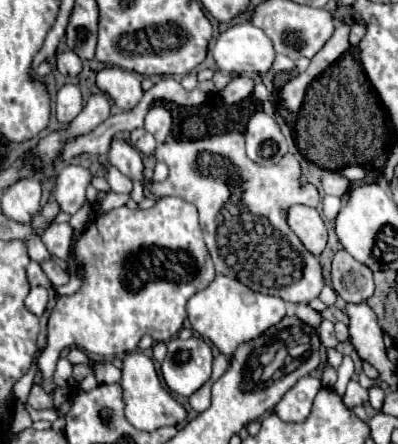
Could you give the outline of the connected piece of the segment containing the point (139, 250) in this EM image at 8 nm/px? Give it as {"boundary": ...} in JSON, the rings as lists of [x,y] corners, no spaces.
{"boundary":[[[177,196],[159,198],[149,210],[129,210],[127,206],[121,206],[107,214],[97,214],[81,238],[77,238],[73,254],[85,282],[77,294],[61,296],[49,316],[47,346],[39,356],[45,392],[55,390],[51,376],[59,354],[69,346],[81,346],[93,356],[113,358],[133,352],[145,334],[149,334],[155,342],[169,342],[179,334],[187,318],[187,300],[215,280],[215,268],[197,222],[197,208]]]}

